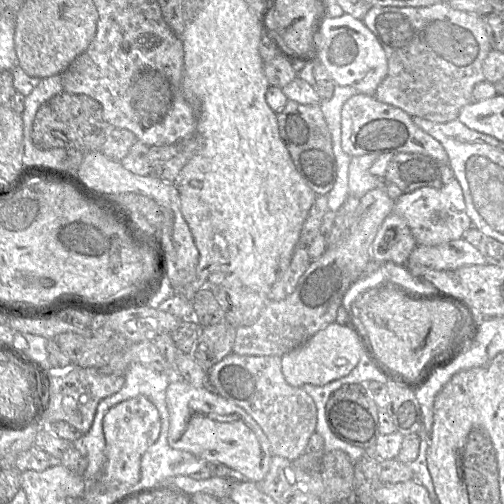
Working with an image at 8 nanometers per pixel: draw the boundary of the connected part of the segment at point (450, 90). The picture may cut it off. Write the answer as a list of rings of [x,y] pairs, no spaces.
[[[440,2],[428,7],[371,6],[362,19],[382,45],[388,72],[374,97],[382,103],[400,108],[411,117],[447,123],[458,118],[461,109],[473,102],[473,89],[485,80],[483,62],[492,49],[483,18]]]

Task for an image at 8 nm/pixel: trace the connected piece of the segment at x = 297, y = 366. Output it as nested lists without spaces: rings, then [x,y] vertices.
[[[333,322],[319,330],[306,342],[281,356],[281,370],[293,387],[305,384],[323,386],[348,375],[358,364],[361,349],[355,334],[346,325]]]

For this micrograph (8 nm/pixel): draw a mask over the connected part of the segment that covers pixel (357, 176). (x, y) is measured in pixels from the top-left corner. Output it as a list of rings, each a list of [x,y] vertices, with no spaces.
[[[366,154],[351,157],[348,169],[349,195],[361,198],[369,190],[378,187],[378,177],[370,172],[370,167],[379,155]]]

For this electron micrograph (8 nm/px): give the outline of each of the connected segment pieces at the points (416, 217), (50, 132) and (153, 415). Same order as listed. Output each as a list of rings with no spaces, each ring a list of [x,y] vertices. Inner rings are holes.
[[[455,177],[440,187],[422,187],[403,193],[395,200],[393,212],[407,223],[417,245],[435,246],[461,239],[472,227],[461,186]]]
[[[65,91],[44,102],[36,112],[32,128],[33,144],[39,149],[78,149],[85,153],[101,151],[112,127],[103,119],[101,104],[84,94]]]
[[[143,395],[121,401],[111,407],[103,418],[103,432],[106,441],[104,474],[124,485],[137,484],[140,480],[141,458],[145,451],[158,439],[160,431],[159,411]]]

